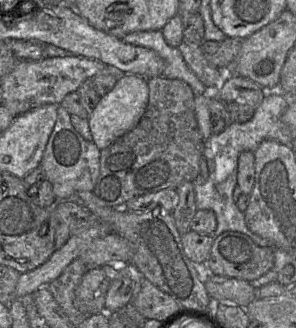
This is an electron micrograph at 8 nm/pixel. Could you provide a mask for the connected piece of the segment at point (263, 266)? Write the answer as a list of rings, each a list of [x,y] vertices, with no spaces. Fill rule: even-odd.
[[[223,232],[214,238],[204,273],[252,282],[273,269],[274,249],[257,245],[241,232]]]

